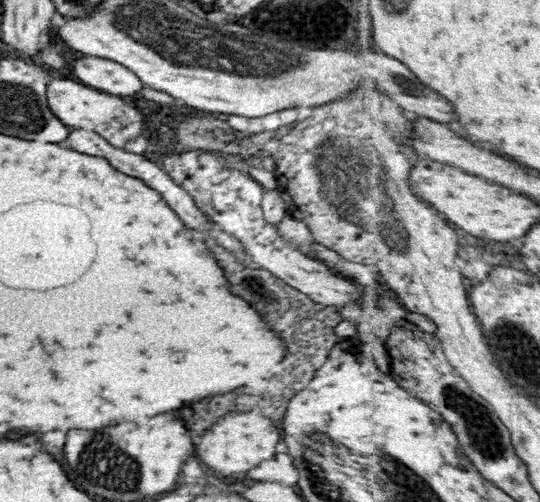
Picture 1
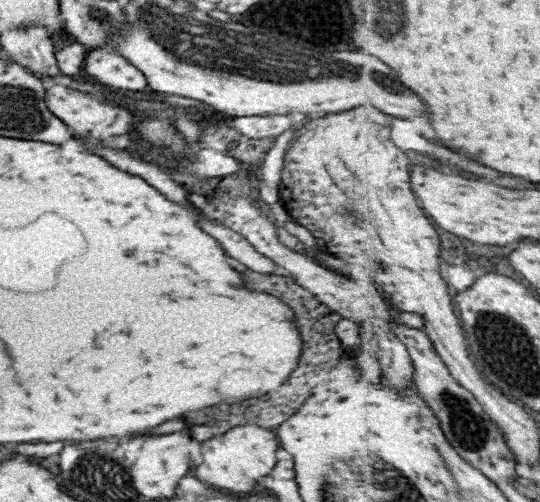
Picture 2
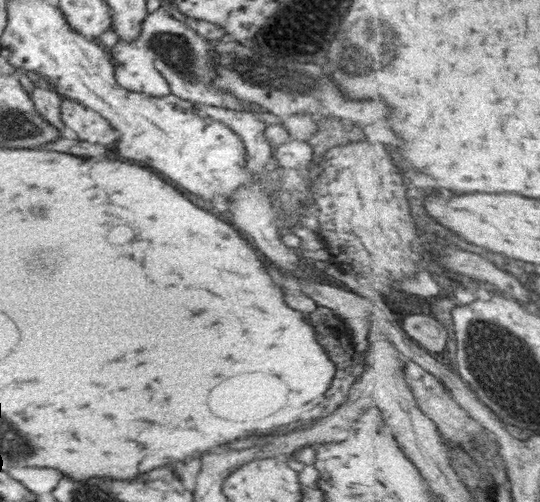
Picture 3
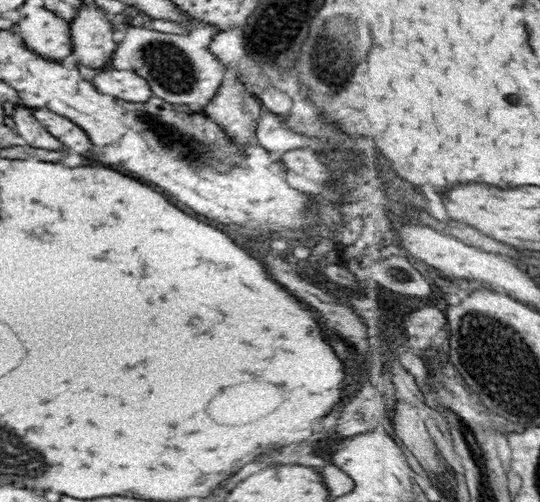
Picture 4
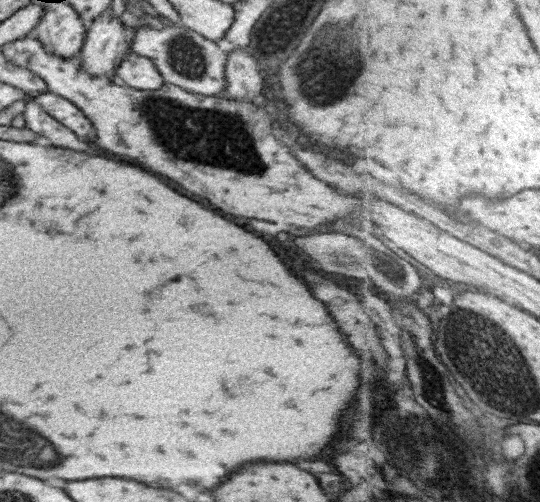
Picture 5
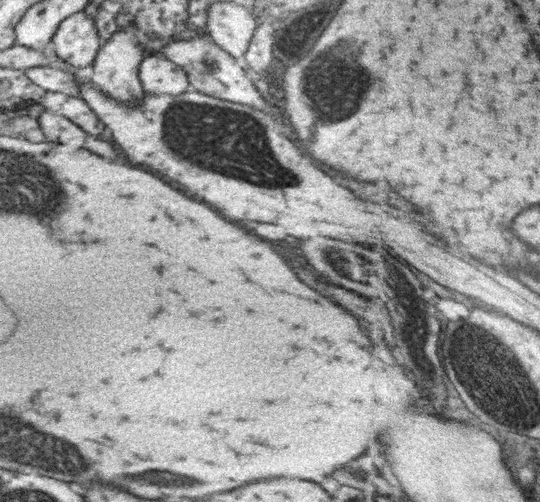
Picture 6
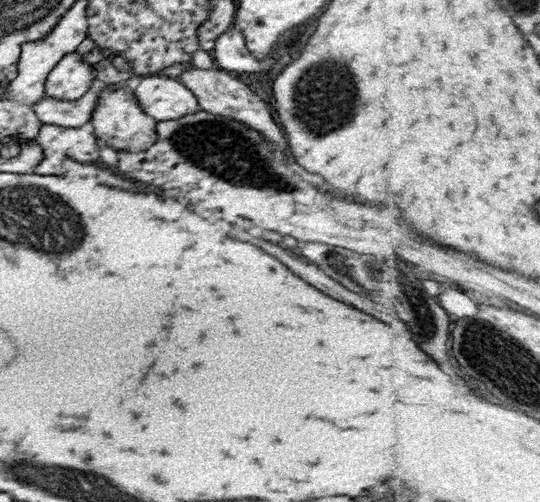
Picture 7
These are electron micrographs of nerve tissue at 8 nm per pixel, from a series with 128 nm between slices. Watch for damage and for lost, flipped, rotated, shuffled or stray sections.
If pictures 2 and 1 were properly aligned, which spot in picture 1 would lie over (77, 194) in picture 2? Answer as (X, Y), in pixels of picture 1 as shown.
(81, 190)

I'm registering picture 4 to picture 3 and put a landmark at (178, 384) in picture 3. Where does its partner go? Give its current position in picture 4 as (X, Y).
(171, 396)

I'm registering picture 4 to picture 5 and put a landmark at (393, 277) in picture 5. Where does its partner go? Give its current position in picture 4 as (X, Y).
(398, 287)

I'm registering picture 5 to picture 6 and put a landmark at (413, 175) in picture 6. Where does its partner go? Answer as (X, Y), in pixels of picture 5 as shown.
(397, 165)

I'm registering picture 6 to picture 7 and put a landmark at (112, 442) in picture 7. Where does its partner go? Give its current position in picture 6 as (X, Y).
(87, 413)

